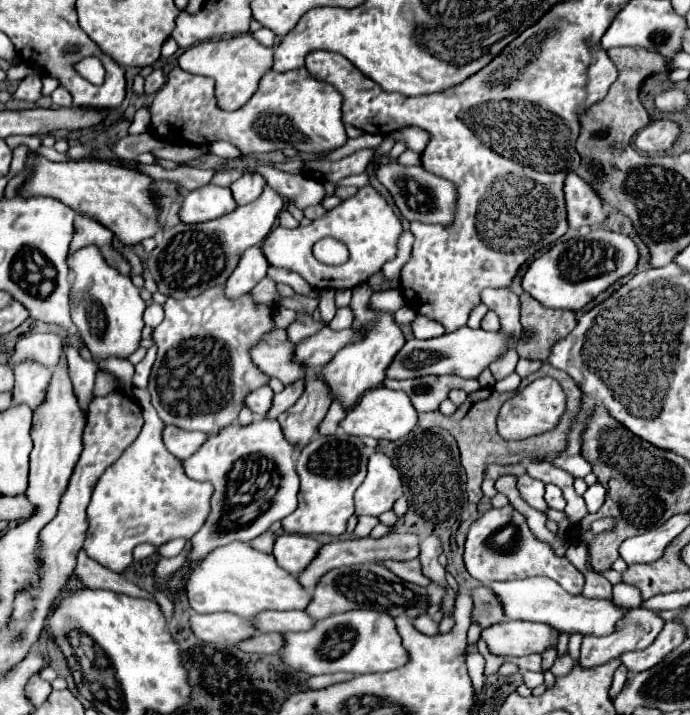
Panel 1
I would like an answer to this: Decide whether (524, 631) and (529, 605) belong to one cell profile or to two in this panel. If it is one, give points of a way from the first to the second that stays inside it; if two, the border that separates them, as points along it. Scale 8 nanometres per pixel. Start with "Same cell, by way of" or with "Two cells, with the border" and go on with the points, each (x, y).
Two cells, with the border (506, 619), (541, 622), (544, 624), (548, 624), (548, 626), (551, 626), (552, 628), (555, 628), (559, 631)

